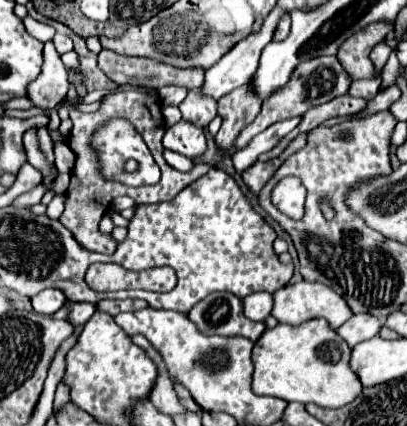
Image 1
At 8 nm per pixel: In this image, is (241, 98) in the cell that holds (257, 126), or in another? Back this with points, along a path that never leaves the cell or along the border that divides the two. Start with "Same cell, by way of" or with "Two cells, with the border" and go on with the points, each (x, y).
Two cells, with the border (236, 144), (236, 137), (239, 137), (239, 134), (249, 124), (252, 124), (252, 121), (255, 121), (255, 118), (259, 115), (262, 101)

